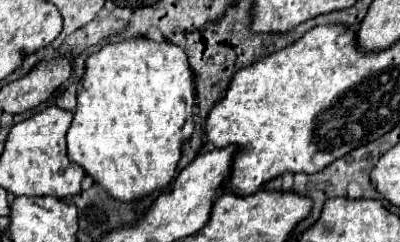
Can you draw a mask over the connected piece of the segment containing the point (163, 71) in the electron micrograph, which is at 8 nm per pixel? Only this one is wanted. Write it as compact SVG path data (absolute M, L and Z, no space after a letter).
M144 36L110 42L86 58L86 72L80 82L82 90L78 92L74 120L66 134L70 160L80 164L94 182L122 202L136 200L168 186L176 176L182 142L186 142L194 130L194 74L186 52L168 40L158 44Z

